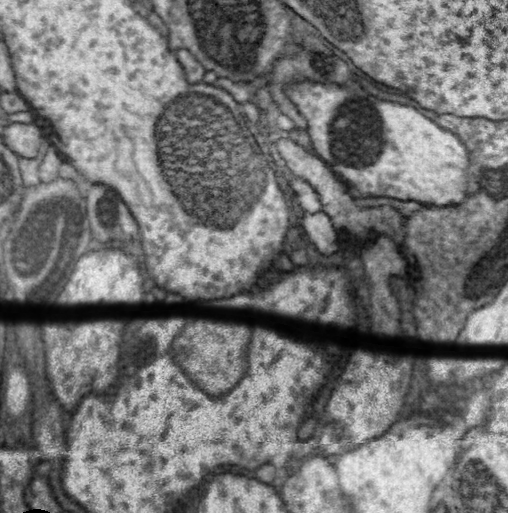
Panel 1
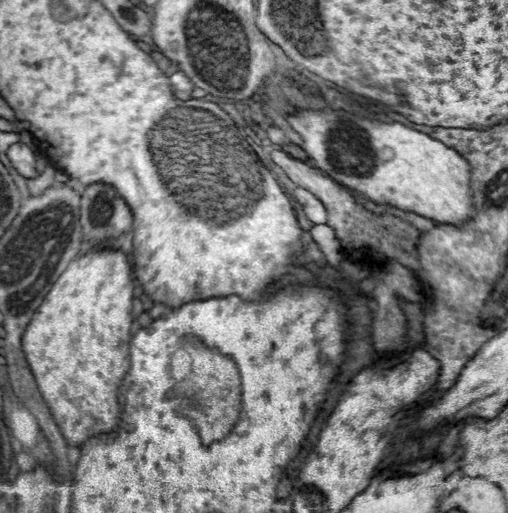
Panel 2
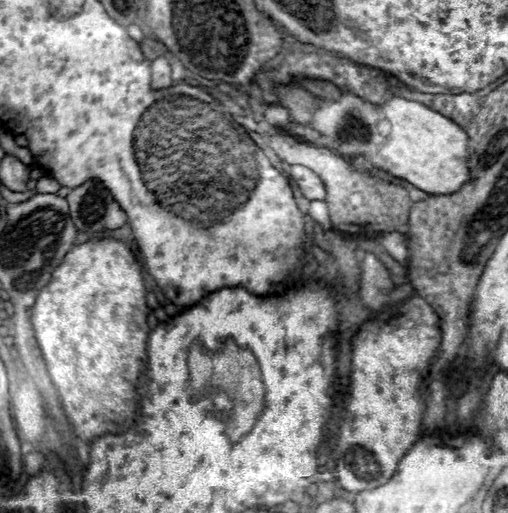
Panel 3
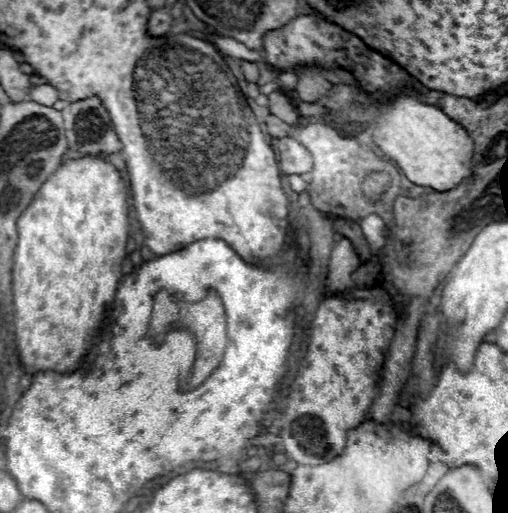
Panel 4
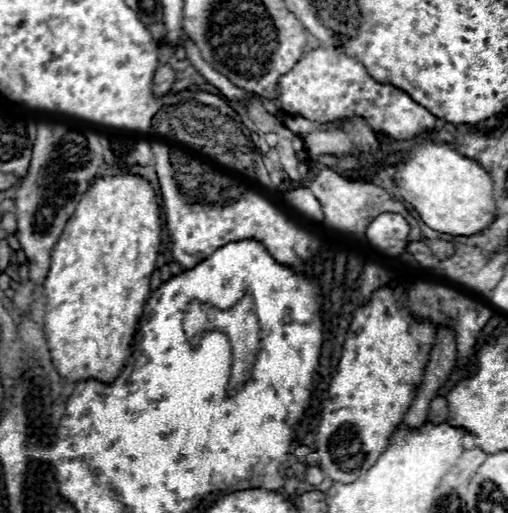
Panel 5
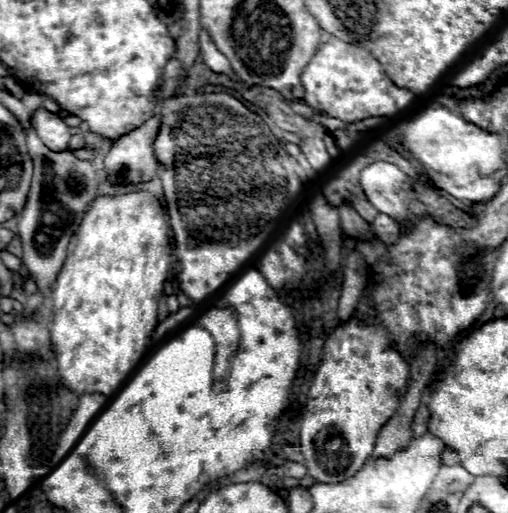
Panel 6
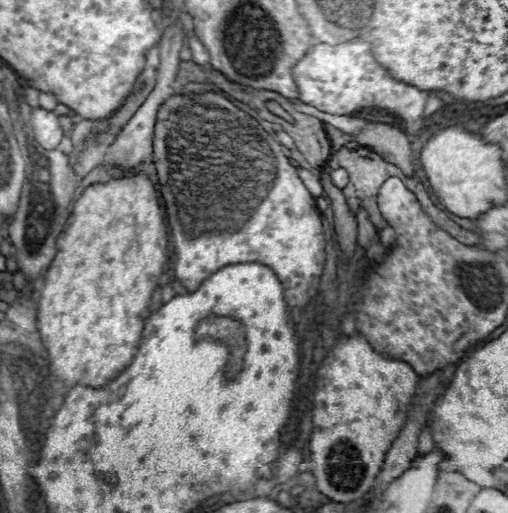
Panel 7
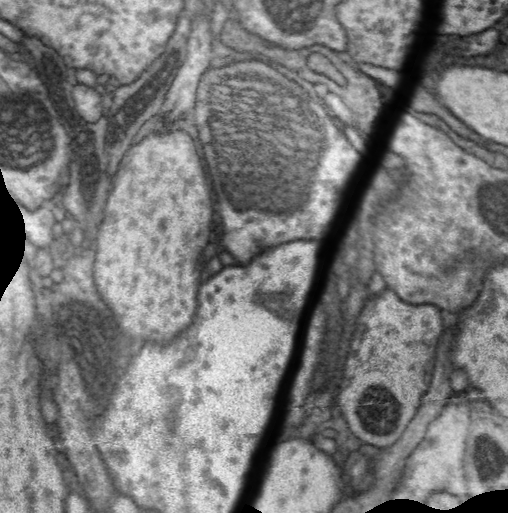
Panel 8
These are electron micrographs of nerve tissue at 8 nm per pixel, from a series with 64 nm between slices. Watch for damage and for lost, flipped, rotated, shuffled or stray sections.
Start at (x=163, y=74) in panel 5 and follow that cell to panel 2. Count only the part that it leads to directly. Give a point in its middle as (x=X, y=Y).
(x=183, y=87)

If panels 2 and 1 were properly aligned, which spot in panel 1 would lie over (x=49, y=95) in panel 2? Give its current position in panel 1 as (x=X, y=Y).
(x=58, y=71)

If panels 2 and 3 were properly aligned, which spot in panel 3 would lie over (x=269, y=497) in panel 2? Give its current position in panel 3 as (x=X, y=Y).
(x=310, y=470)

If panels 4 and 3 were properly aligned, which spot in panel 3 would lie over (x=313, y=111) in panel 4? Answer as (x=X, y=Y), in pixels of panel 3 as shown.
(x=321, y=137)

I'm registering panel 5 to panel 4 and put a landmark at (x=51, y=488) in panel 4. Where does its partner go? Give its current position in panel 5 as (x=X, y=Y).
(x=106, y=509)

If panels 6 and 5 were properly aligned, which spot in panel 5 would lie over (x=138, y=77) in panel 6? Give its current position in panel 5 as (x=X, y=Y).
(x=121, y=87)

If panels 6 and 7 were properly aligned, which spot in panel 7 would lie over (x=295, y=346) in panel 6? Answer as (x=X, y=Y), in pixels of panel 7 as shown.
(x=299, y=350)

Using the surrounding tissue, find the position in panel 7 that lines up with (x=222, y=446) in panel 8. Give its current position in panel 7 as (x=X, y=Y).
(x=133, y=482)

